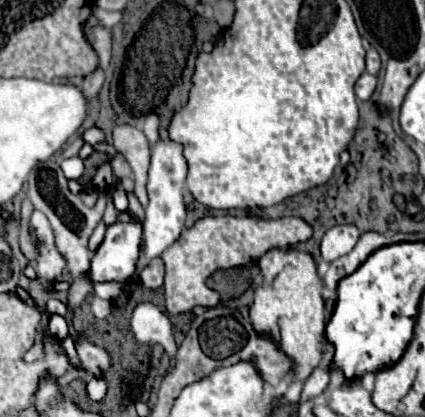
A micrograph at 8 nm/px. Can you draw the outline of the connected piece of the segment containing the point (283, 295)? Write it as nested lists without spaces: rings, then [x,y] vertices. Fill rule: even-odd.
[[[275,248],[259,260],[259,268],[265,276],[265,282],[255,290],[255,300],[249,310],[251,326],[259,336],[273,340],[277,348],[289,356],[293,362],[293,382],[305,380],[321,362],[321,348],[325,338],[325,304],[321,298],[317,266],[311,254],[299,250],[283,252]]]

